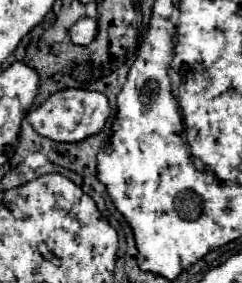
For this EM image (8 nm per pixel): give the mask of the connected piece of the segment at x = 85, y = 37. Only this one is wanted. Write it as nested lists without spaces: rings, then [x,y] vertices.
[[[82,18],[70,28],[70,38],[74,44],[86,46],[94,40],[96,32],[98,32],[98,22],[94,18]]]

